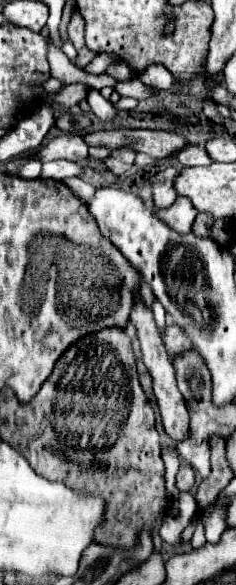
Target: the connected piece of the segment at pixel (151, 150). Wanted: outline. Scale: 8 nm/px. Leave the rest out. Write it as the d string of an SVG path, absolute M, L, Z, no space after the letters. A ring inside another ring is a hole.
M110 129L102 131L102 143L112 149L134 149L154 159L164 159L186 145L186 139L178 133L150 131L150 129Z

